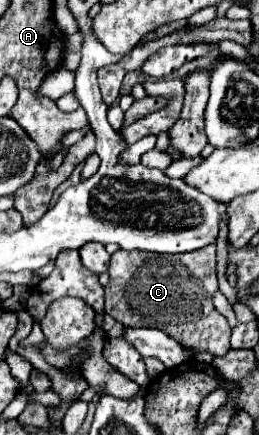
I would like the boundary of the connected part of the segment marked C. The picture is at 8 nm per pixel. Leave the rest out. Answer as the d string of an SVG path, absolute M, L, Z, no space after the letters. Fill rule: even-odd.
M215 245L183 255L119 249L111 255L109 277L109 285L105 287L105 311L111 317L125 317L127 325L135 321L135 325L157 327L193 353L223 356L231 349L231 327L213 305L213 293L219 289ZM127 301L135 301L135 309Z

